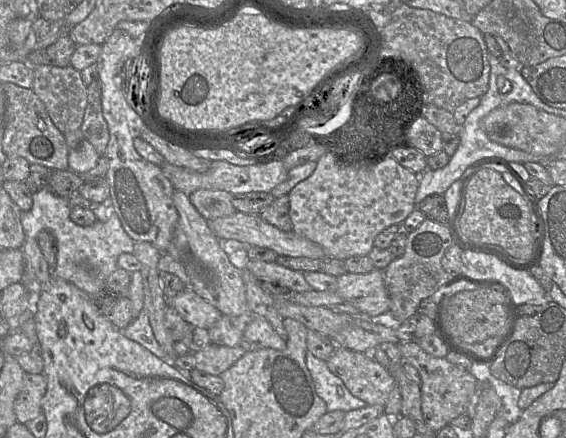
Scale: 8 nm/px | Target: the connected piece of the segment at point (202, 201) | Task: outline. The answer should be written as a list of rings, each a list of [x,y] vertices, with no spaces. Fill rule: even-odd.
[[[198,189],[189,195],[189,199],[206,220],[214,220],[237,212],[232,196],[224,190]]]

